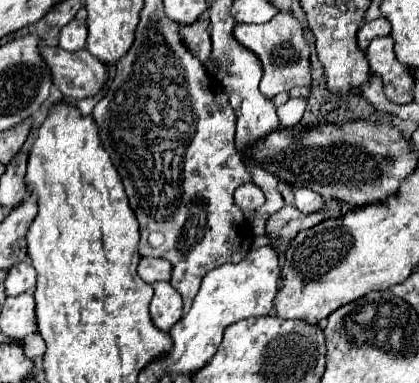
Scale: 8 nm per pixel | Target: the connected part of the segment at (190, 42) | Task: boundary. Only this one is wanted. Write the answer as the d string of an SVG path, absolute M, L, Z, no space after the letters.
M201 16L197 22L183 26L179 30L179 36L183 38L185 46L191 50L191 54L195 54L195 58L199 58L203 64L209 60L211 56L211 36L209 36L209 18Z

